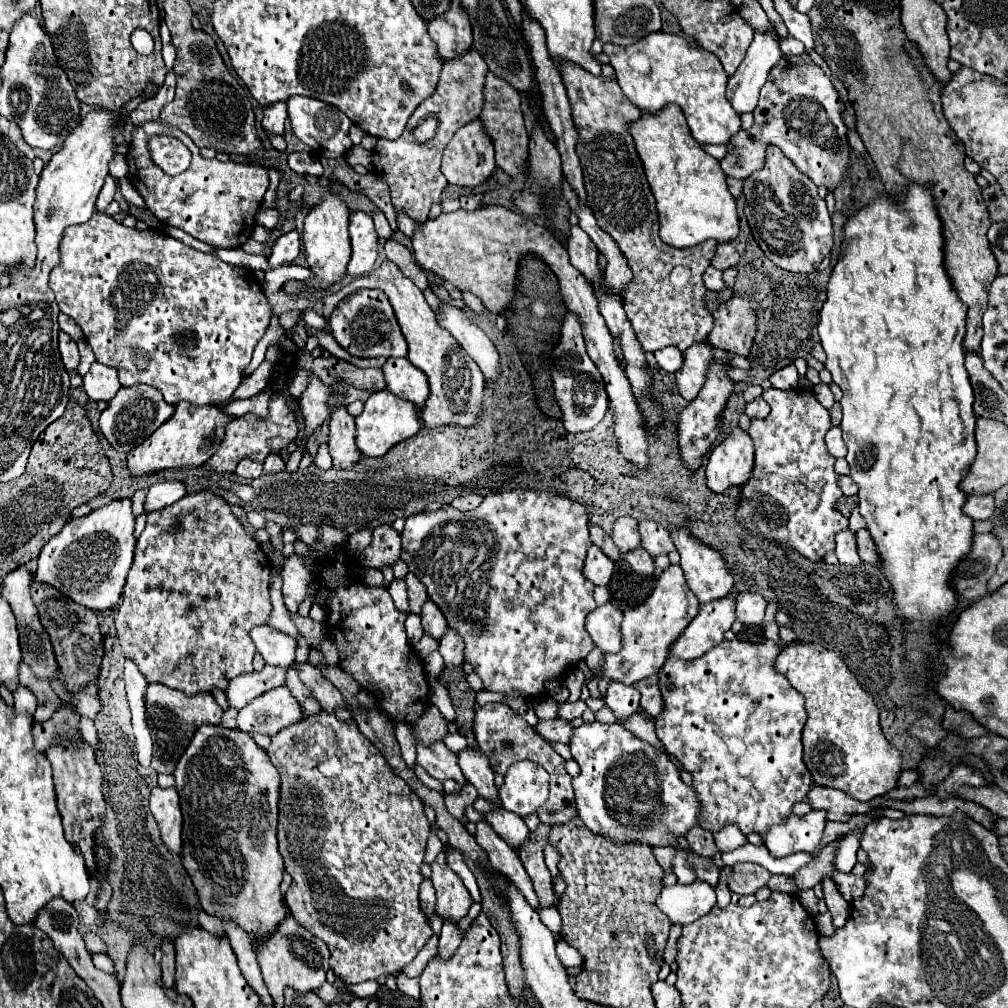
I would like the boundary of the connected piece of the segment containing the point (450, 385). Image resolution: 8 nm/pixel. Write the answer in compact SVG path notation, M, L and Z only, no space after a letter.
M385 260L379 268L369 272L365 278L355 278L351 284L341 288L337 294L325 296L323 317L328 321L339 302L344 300L347 294L359 288L381 288L389 296L389 302L403 330L403 336L409 344L407 358L411 360L413 366L425 372L429 380L429 398L425 406L419 410L419 418L423 426L425 428L441 428L441 426L471 428L475 426L481 416L481 408L483 408L483 390L485 390L483 374L479 372L479 366L467 356L467 352L459 348L459 342L445 328L437 324L435 314L431 312L431 308L427 308L423 292L407 276L403 276L403 272L391 260Z

